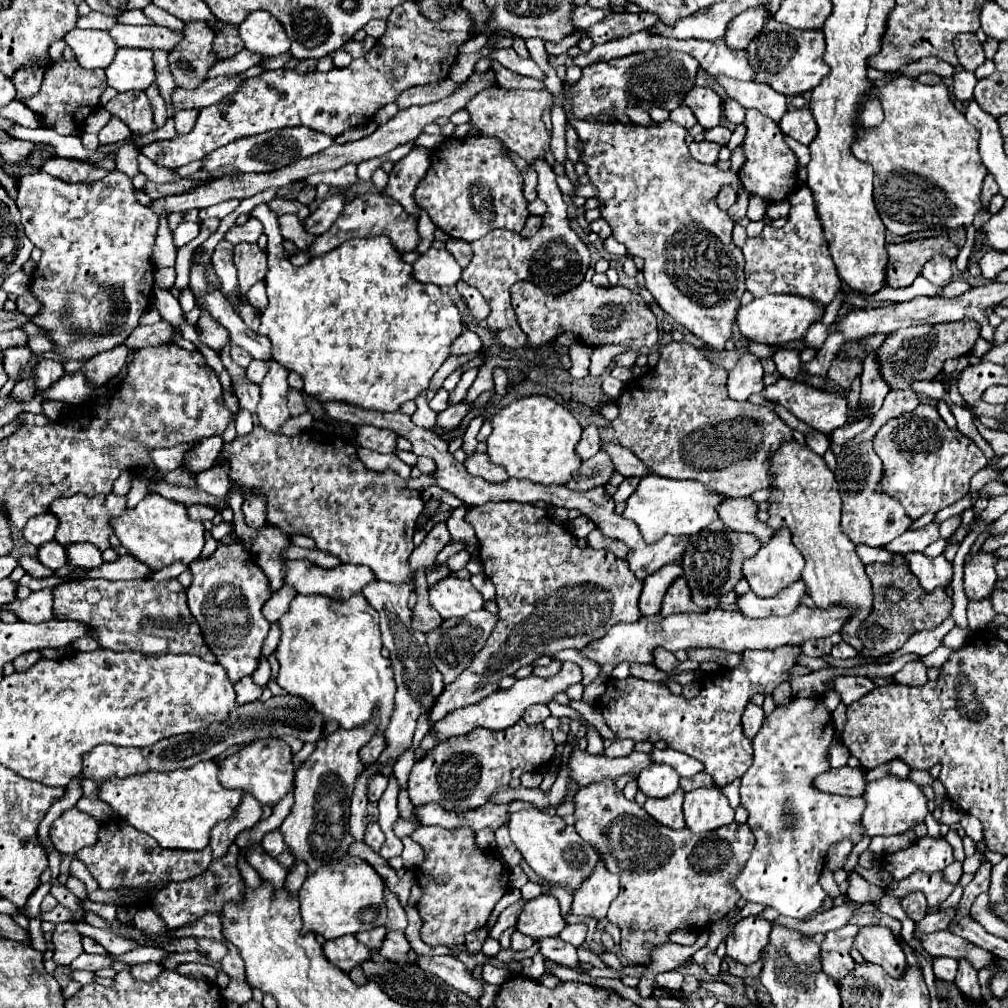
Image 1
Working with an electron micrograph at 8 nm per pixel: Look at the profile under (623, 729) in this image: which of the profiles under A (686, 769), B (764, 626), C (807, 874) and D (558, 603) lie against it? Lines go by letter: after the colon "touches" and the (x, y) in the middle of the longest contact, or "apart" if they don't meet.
A: touches (689, 755)
B: touches (771, 648)
C: touches (752, 759)
D: apart

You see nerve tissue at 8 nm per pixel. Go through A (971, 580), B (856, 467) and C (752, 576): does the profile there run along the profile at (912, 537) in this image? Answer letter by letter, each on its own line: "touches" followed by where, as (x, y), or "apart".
A: apart
B: touches (895, 538)
C: apart

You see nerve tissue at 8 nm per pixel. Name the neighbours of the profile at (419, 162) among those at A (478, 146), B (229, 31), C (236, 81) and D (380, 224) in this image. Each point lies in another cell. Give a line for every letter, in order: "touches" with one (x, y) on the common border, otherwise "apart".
A: touches (420, 180)
B: apart
C: apart
D: touches (399, 203)

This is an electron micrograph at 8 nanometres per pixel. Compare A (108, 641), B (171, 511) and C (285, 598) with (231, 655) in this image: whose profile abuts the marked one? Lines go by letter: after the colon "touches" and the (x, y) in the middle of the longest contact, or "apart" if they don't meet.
A: touches (199, 627)
B: touches (193, 560)
C: touches (262, 611)

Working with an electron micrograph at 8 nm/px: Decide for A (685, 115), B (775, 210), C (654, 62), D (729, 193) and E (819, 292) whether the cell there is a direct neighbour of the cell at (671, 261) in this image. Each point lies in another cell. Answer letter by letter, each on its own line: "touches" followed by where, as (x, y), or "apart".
A: touches (678, 124)
B: apart
C: touches (575, 118)
D: touches (717, 194)
E: touches (743, 268)

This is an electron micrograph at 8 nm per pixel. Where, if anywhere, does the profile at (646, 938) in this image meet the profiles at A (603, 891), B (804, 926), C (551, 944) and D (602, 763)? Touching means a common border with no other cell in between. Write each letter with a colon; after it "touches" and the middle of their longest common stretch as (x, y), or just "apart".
A: touches (618, 882)
B: apart
C: apart
D: touches (598, 781)

